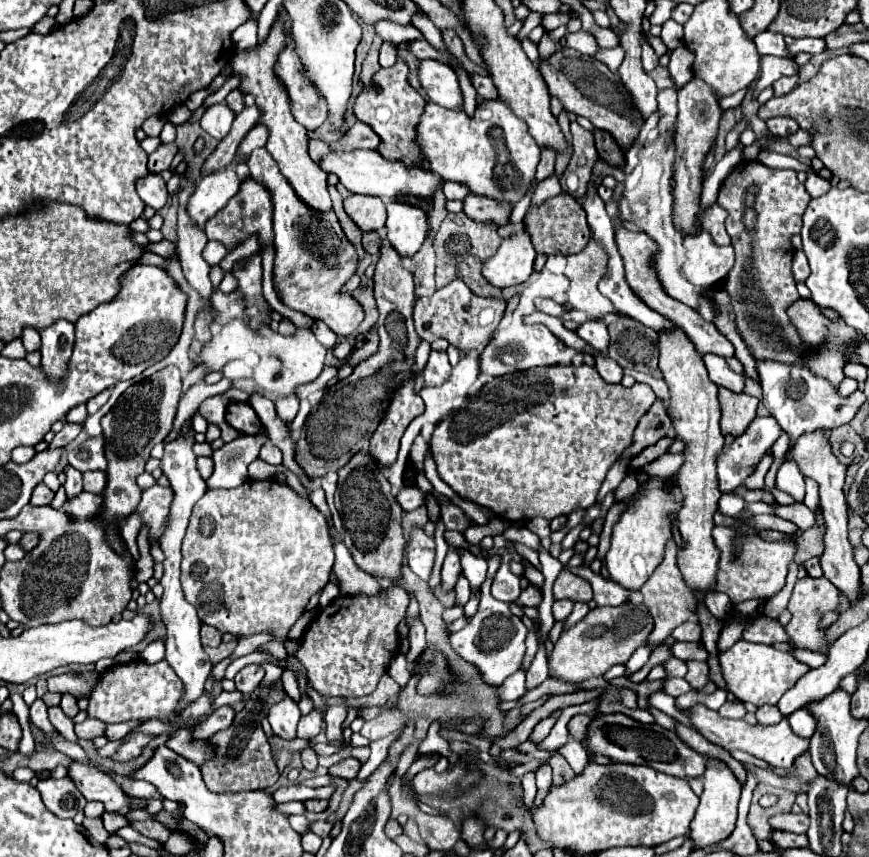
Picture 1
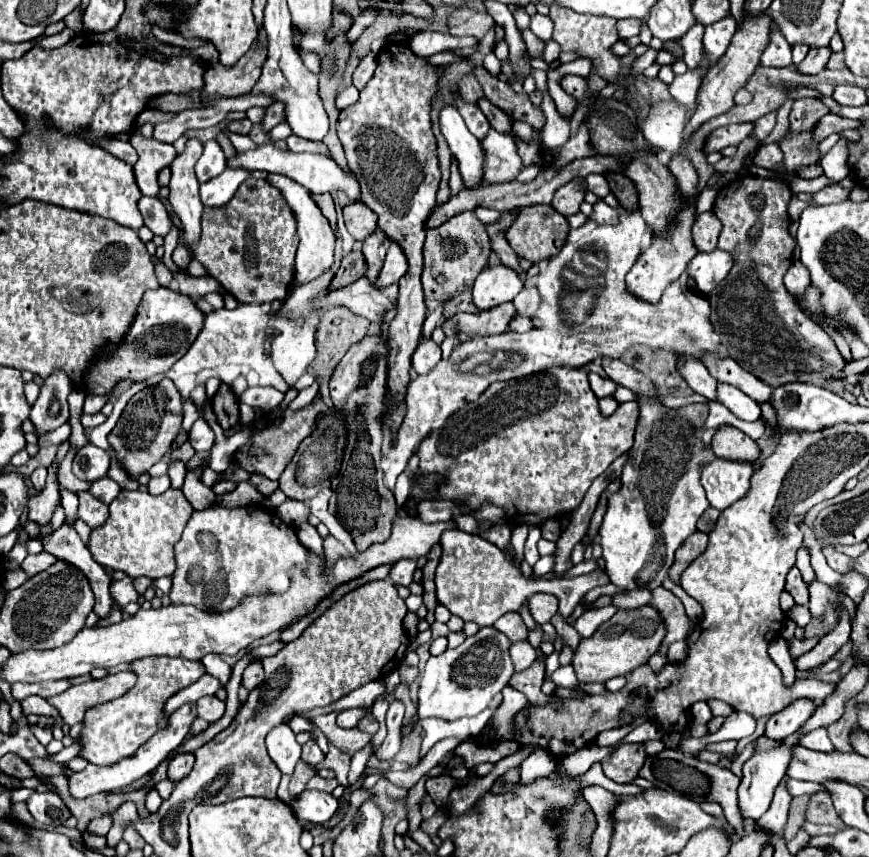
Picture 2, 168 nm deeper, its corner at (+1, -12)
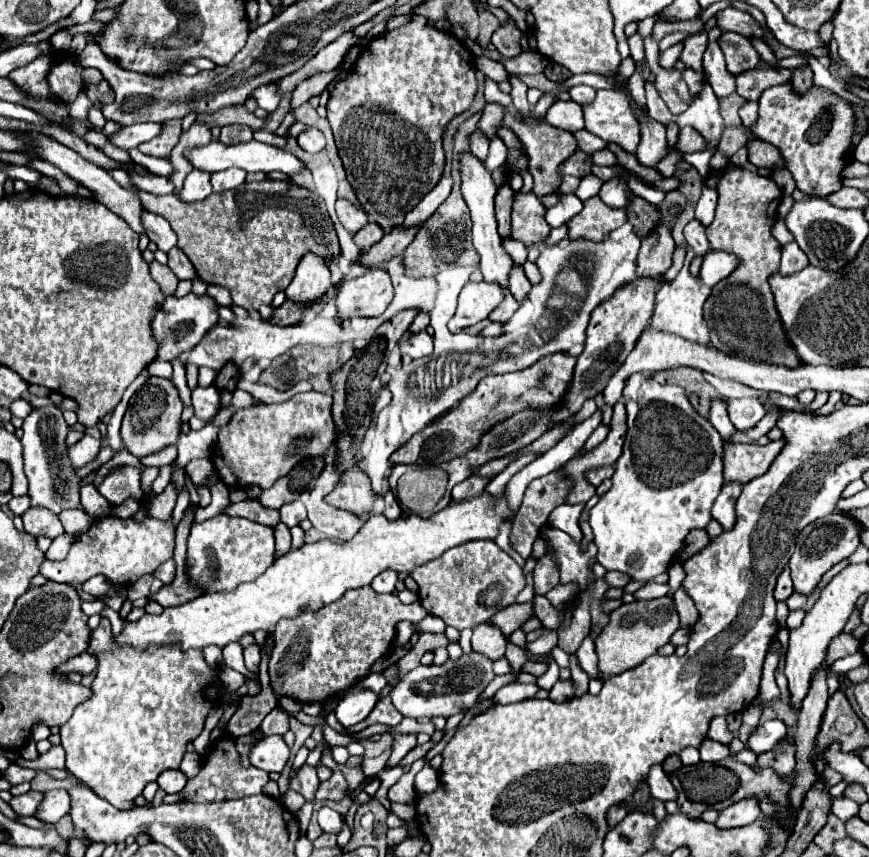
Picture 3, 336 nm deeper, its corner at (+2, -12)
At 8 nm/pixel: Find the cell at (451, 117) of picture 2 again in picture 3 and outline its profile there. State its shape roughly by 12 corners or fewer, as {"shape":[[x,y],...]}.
{"shape":[[462,155],[462,195],[486,283],[508,287],[512,257],[496,231],[496,185]]}

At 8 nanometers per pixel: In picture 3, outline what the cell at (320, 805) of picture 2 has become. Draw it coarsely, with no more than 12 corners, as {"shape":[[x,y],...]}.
{"shape":[[330,807],[318,811],[322,831],[338,835],[342,817]]}

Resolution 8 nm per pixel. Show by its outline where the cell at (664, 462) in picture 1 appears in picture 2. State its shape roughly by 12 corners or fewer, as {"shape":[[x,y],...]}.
{"shape":[[715,457],[701,465],[711,507],[725,511],[751,487],[753,465]]}

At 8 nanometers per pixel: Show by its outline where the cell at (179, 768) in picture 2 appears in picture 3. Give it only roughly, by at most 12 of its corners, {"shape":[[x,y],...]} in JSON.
{"shape":[[164,771],[156,779],[166,793],[178,793],[186,787],[182,771]]}

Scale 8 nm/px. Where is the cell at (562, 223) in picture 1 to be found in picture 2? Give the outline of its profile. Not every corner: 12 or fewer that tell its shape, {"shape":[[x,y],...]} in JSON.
{"shape":[[551,205],[521,209],[507,231],[519,257],[539,263],[563,249],[569,223]]}

